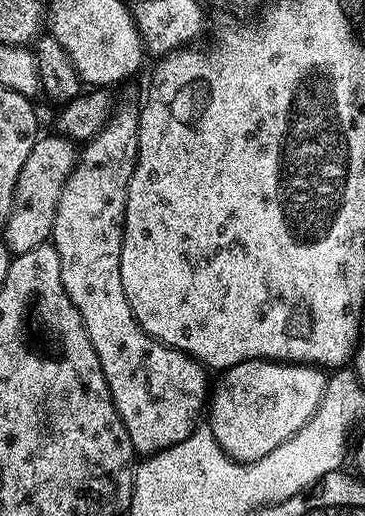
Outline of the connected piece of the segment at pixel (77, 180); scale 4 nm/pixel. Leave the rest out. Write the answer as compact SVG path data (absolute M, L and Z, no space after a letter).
M122 105L118 110L111 112L105 120L105 124L97 133L94 134L88 141L81 146L80 152L77 154L74 162L74 168L70 170L69 176L63 183L60 197L58 199L58 206L54 215L54 228L52 232L52 244L56 255L59 256L60 275L62 276L62 283L64 291L68 295L70 302L76 307L76 311L80 315L80 319L86 328L88 339L92 343L92 347L96 351L96 359L100 361L100 367L104 371L104 379L108 383L108 391L112 395L112 403L118 412L118 418L122 421L123 427L127 431L128 439L135 454L151 455L164 451L168 447L172 447L176 443L184 443L184 439L188 439L188 435L192 435L192 431L198 428L200 418L203 416L204 406L208 401L208 385L206 389L206 373L208 374L207 366L203 365L195 357L188 353L182 353L178 349L174 349L170 345L165 345L162 341L157 341L155 337L150 336L142 329L142 324L134 318L132 307L128 303L128 299L124 295L124 283L120 275L120 259L122 258L122 226L126 224L126 200L128 199L128 187L132 179L132 171L134 164L138 158L138 111L139 106Z

